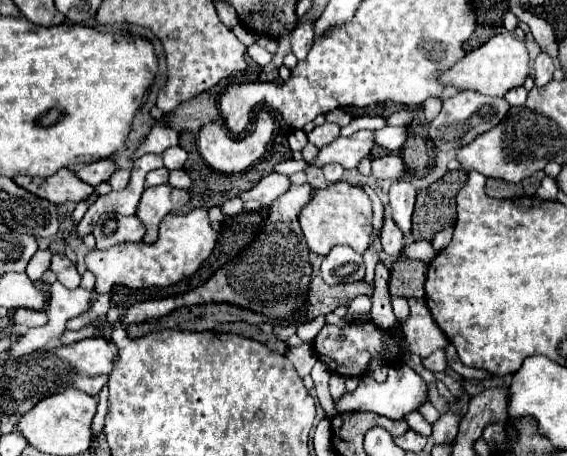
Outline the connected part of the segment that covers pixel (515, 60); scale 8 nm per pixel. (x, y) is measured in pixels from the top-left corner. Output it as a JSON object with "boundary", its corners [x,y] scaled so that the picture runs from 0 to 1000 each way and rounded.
{"boundary":[[[898,72],[873,77],[848,103],[834,107],[824,116],[817,129],[810,129],[792,156],[785,156],[774,178],[785,186],[799,186],[806,195],[834,195],[852,208],[869,208],[869,213],[887,213],[898,195],[922,186],[926,169],[933,160],[933,116],[926,99]]]}

